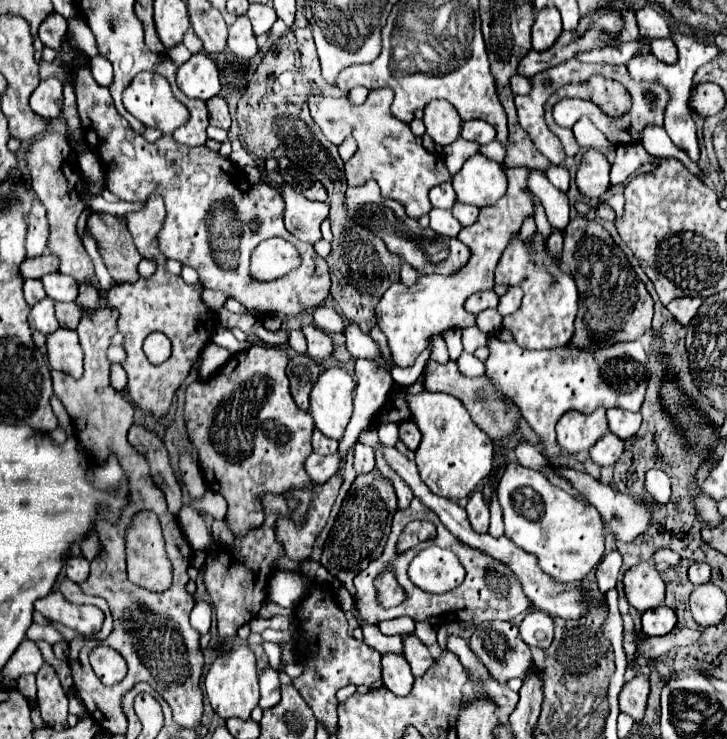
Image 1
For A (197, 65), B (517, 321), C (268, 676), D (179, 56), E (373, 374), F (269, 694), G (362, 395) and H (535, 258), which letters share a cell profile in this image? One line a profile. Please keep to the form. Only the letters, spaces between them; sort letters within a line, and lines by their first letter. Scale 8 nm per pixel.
A
B H
C F
D
E G

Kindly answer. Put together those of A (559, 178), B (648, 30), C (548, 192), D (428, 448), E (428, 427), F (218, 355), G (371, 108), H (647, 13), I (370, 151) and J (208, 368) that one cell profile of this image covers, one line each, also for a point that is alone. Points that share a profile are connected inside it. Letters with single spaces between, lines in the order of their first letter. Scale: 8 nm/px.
A
B H
C
D E
F J
G I

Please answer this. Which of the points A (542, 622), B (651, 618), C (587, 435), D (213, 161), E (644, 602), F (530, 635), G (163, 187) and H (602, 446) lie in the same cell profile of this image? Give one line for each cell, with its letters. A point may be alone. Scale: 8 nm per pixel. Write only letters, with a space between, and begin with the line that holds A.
A F
B
C
D G
E
H

